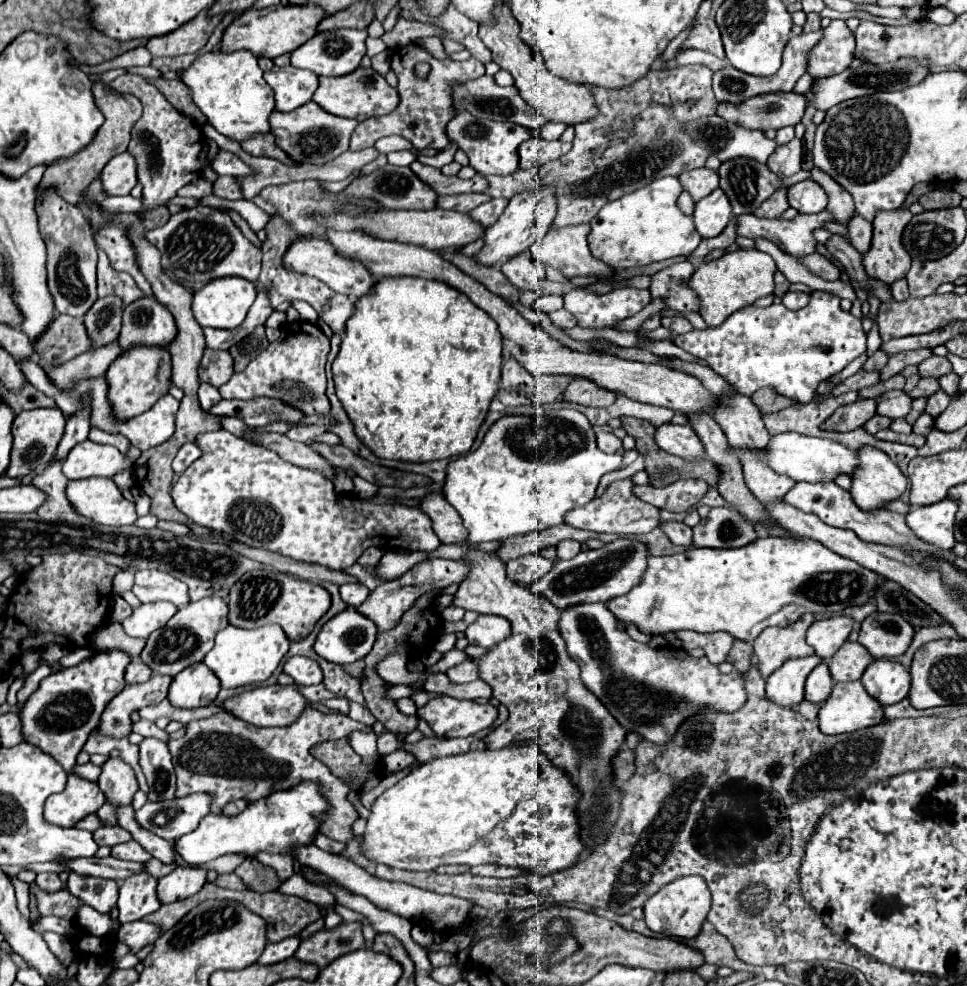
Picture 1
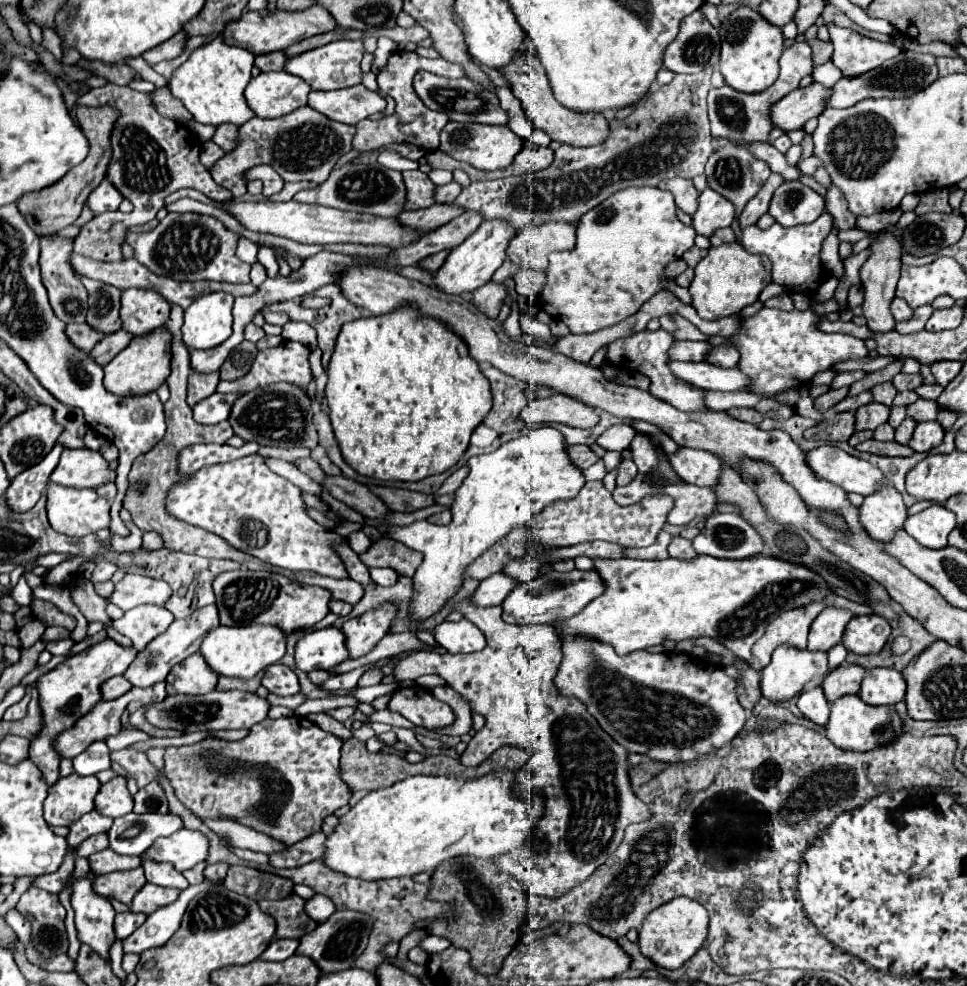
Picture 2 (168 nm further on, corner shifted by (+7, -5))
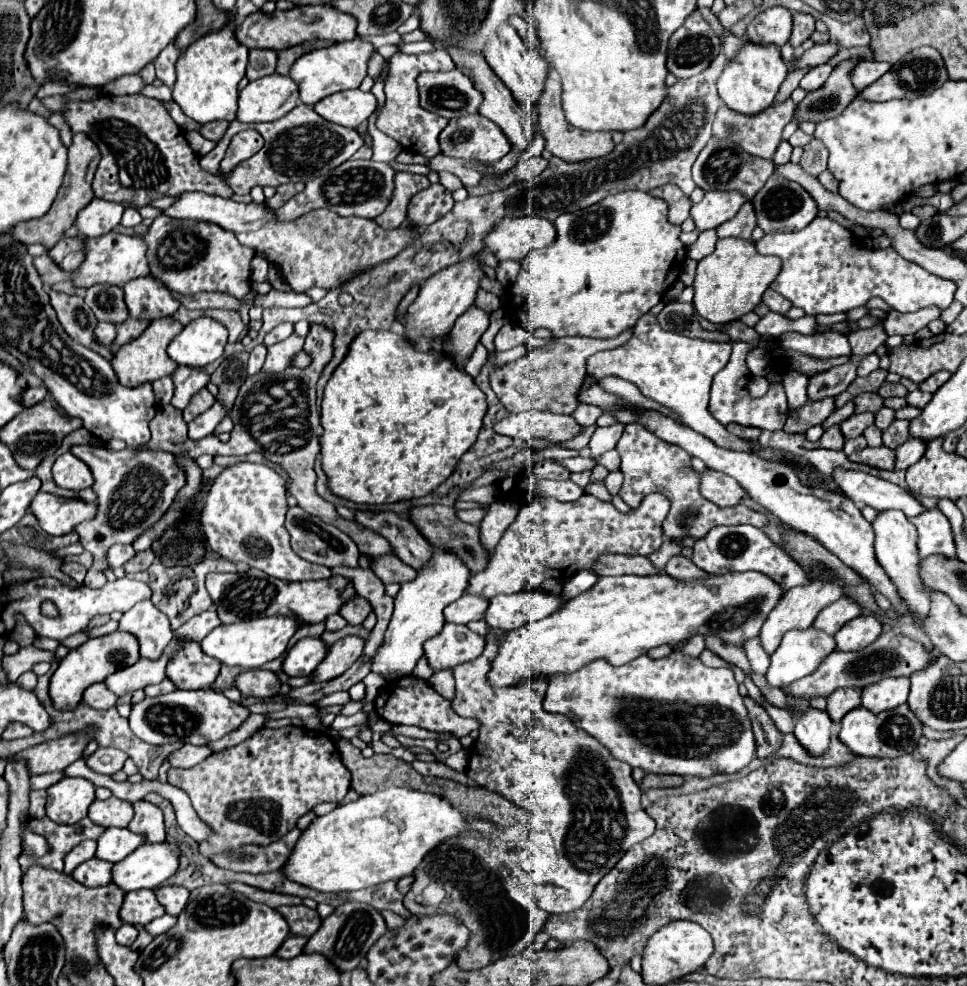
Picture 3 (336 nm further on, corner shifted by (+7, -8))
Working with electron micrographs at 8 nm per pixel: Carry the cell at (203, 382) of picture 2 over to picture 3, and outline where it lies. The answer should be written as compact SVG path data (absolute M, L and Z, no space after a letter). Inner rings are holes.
M202 388L196 396L192 396L192 400L190 400L190 404L188 404L188 408L184 410L184 414L182 414L182 418L184 418L184 422L192 422L194 418L198 418L200 414L204 414L212 404L214 404L216 400L214 400L214 396L206 390L206 388Z

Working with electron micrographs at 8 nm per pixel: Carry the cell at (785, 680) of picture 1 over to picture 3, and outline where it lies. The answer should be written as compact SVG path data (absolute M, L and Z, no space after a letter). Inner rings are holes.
M812 626L806 630L790 630L772 654L766 678L772 686L786 686L812 674L832 650L836 650L836 644L822 630Z

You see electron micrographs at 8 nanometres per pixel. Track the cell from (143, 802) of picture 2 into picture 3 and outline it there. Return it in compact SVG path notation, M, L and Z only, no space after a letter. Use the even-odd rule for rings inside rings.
M138 800L134 804L134 818L128 826L130 832L140 834L146 838L146 844L156 844L164 842L164 816L154 804L148 804L146 800Z

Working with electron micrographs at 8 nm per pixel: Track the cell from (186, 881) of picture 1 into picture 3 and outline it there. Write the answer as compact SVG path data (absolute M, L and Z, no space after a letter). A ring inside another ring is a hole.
M152 890L128 892L120 906L120 920L132 926L146 926L154 918L160 918L162 914L164 914L164 908L160 908Z

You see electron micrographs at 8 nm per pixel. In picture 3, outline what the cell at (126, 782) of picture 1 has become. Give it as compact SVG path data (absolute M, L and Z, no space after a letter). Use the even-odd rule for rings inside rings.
M114 796L108 800L94 800L88 810L88 818L94 824L104 826L104 828L112 828L112 826L126 828L130 824L132 816L134 816L132 804L118 800Z

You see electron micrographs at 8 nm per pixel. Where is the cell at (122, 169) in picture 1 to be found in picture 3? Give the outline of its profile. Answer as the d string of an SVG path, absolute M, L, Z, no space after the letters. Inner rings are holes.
M94 198L84 210L80 210L74 226L86 238L102 236L120 224L122 212L124 212L122 204Z

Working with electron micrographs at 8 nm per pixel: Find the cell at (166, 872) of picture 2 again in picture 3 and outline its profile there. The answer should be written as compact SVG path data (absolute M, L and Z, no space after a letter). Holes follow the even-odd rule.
M164 886L156 890L156 900L164 906L166 914L178 916L188 902L188 890L180 886Z

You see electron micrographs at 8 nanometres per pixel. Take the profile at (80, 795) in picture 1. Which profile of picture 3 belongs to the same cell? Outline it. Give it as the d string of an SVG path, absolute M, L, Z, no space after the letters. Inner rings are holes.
M62 778L48 788L46 814L56 824L76 824L94 802L94 784L86 778Z

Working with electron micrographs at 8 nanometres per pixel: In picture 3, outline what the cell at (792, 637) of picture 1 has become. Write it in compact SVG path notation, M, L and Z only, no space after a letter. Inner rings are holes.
M806 572L810 584L804 584L804 586L796 586L792 590L788 590L780 602L776 604L776 608L768 614L764 626L762 626L762 632L760 632L760 640L762 640L762 646L768 654L772 654L778 646L780 646L780 640L782 636L788 632L788 630L794 630L794 628L810 628L814 618L818 616L818 612L826 606L826 604L832 604L832 600L838 600L842 596L842 588L832 584L832 582L826 582L826 580L820 580L816 574L812 572Z

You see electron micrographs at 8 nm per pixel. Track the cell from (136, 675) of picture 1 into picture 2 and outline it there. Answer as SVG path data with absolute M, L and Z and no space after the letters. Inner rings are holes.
M112 677L112 679L108 679L108 683L104 683L102 685L102 699L116 699L116 697L120 697L120 695L124 695L124 693L128 693L132 689L132 683L126 679L126 677Z

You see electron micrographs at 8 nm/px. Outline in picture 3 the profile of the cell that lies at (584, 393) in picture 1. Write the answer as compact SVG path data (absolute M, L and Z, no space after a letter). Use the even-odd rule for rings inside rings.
M528 410L528 412L506 416L498 424L494 424L494 432L522 442L548 440L552 444L560 444L572 440L582 430L572 416Z

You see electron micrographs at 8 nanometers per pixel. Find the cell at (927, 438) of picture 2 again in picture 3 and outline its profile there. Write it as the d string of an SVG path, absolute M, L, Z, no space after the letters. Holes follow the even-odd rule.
M906 440L902 446L896 448L896 464L894 470L906 470L914 462L918 462L924 456L926 444L918 444L918 440Z

